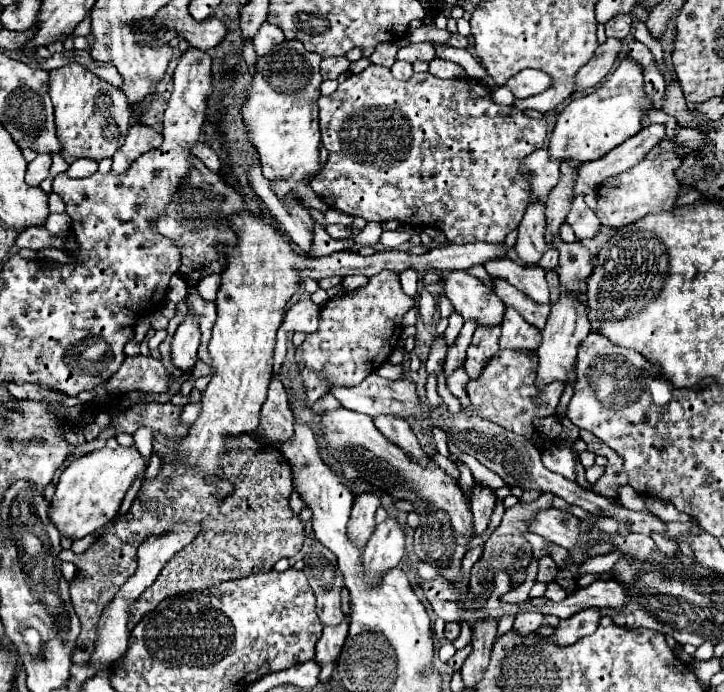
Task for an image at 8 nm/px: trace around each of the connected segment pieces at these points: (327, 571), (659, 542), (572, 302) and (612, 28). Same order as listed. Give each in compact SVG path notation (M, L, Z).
M312 542L304 558L304 574L310 588L318 600L316 610L324 626L334 626L344 622L344 612L340 610L340 592L344 586L344 576L336 570L336 556L326 550L320 542Z
M652 533L651 538L656 542L656 546L658 546L658 550L660 552L664 552L664 554L668 554L668 556L674 556L676 558L676 548L678 548L678 544L676 542L672 542L672 540L668 540L668 538L664 538L662 534Z
M562 294L556 304L552 304L552 314L546 322L546 328L542 330L542 344L538 348L538 372L536 372L536 384L540 390L552 382L564 382L564 386L570 384L574 366L576 366L576 348L578 344L590 334L590 322L586 318L584 306L574 296Z
M618 16L606 24L606 36L626 38L630 34L630 30L632 30L632 18L630 16Z

